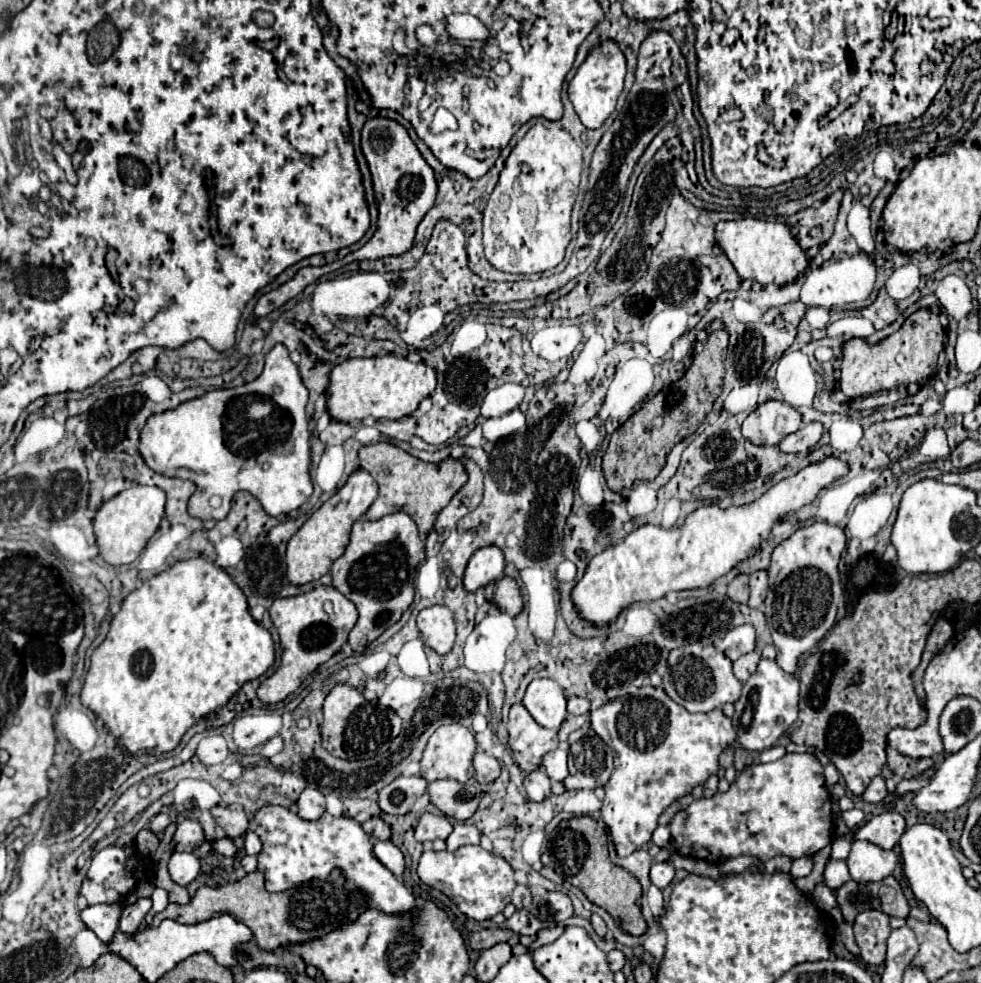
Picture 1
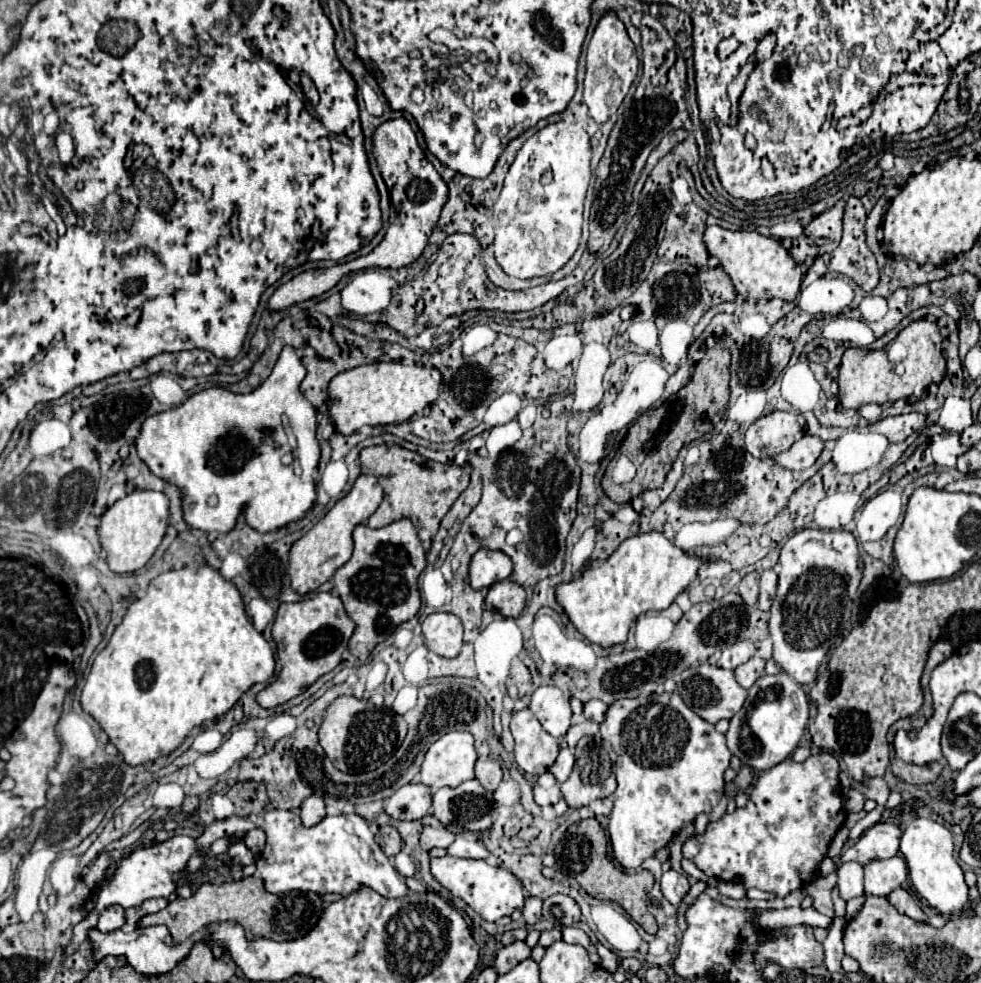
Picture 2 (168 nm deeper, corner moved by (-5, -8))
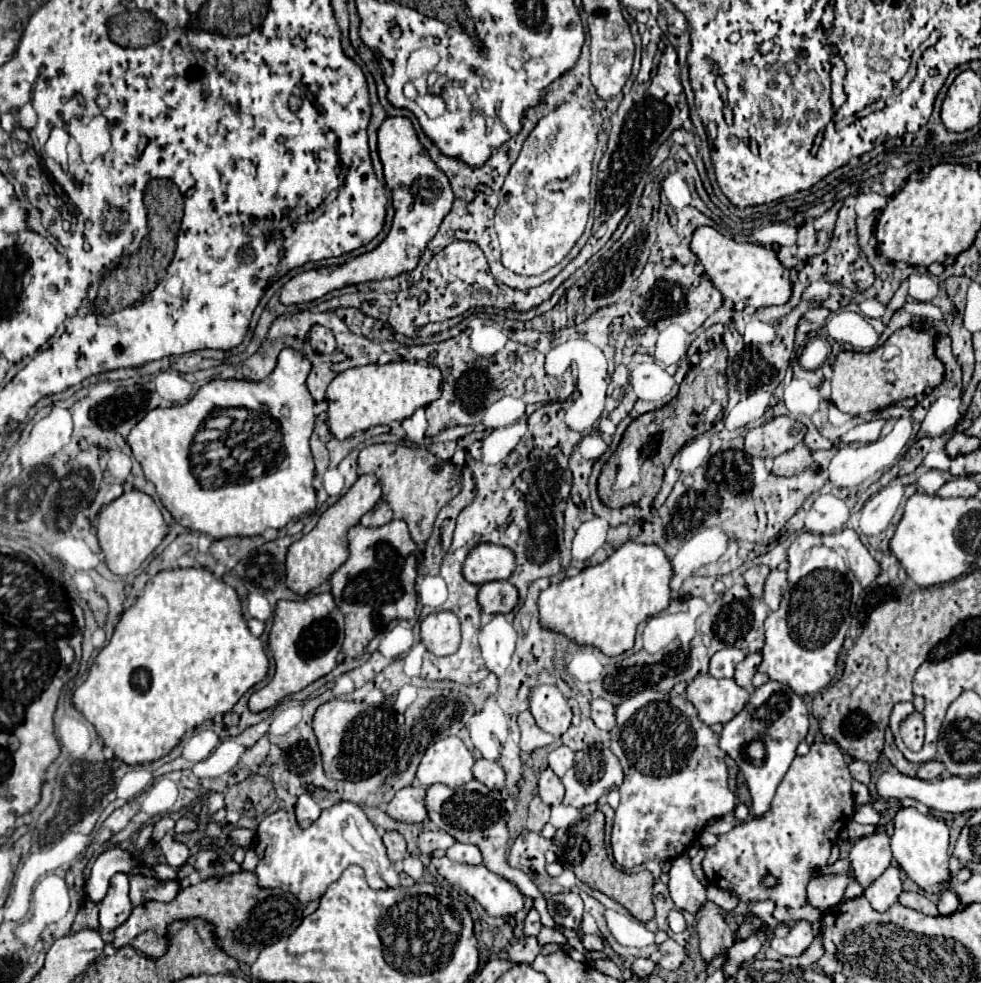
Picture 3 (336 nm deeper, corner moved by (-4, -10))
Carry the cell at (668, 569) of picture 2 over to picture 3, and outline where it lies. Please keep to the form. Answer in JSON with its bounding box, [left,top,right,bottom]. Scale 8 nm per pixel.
[538,540,672,656]

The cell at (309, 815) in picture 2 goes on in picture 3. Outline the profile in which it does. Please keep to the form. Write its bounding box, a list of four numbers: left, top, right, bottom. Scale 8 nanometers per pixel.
[296,794,320,828]

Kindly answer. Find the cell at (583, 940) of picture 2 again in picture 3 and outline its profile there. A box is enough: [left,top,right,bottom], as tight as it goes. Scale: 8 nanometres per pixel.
[580,934,604,950]

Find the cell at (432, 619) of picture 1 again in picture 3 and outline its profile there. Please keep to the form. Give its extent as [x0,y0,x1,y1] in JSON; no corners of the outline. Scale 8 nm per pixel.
[420,612,460,656]

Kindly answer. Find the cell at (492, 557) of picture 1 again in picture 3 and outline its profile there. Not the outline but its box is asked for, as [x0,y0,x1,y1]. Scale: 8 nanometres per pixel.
[464,544,514,586]

